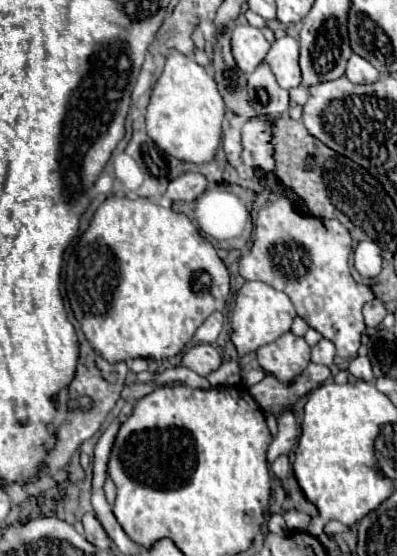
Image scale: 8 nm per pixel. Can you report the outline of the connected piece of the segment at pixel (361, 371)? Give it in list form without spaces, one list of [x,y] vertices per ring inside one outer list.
[[[357,356],[351,360],[349,364],[349,374],[359,378],[359,380],[373,380],[373,370],[371,370],[371,362],[367,356]]]

